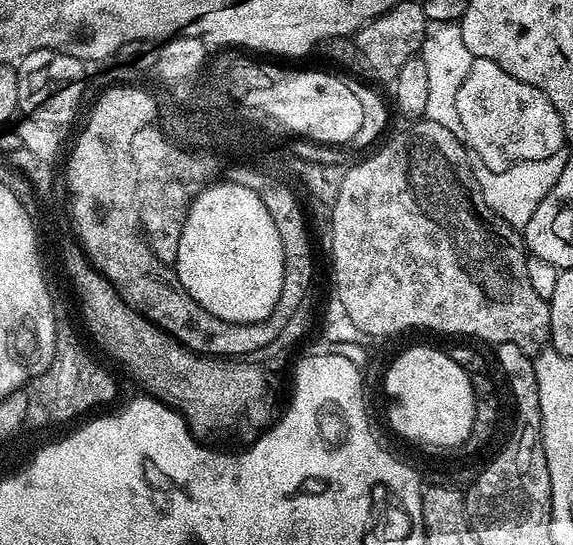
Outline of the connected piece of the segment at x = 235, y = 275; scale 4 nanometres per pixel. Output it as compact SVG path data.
M231 183L231 207L223 207L227 203L227 195L223 191L218 191L218 186L208 185L199 192L191 201L191 207L187 211L187 220L183 222L183 232L181 233L181 241L177 245L177 257L173 264L175 276L181 281L181 285L189 293L189 297L193 297L193 301L202 310L213 313L217 317L221 317L230 323L253 323L261 322L265 318L269 318L273 313L277 299L280 296L281 279L282 279L282 249L281 240L277 235L277 228L270 217L268 210L263 204L262 194L253 189L249 189L240 183Z

